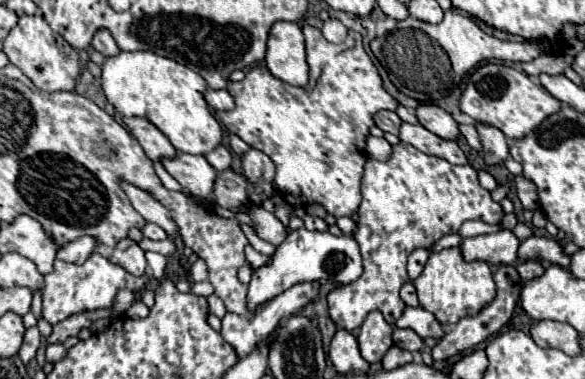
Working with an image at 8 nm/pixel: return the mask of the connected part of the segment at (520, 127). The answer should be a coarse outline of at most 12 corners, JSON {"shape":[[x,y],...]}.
{"shape":[[483,64],[459,106],[523,138],[561,102],[525,72]]}

